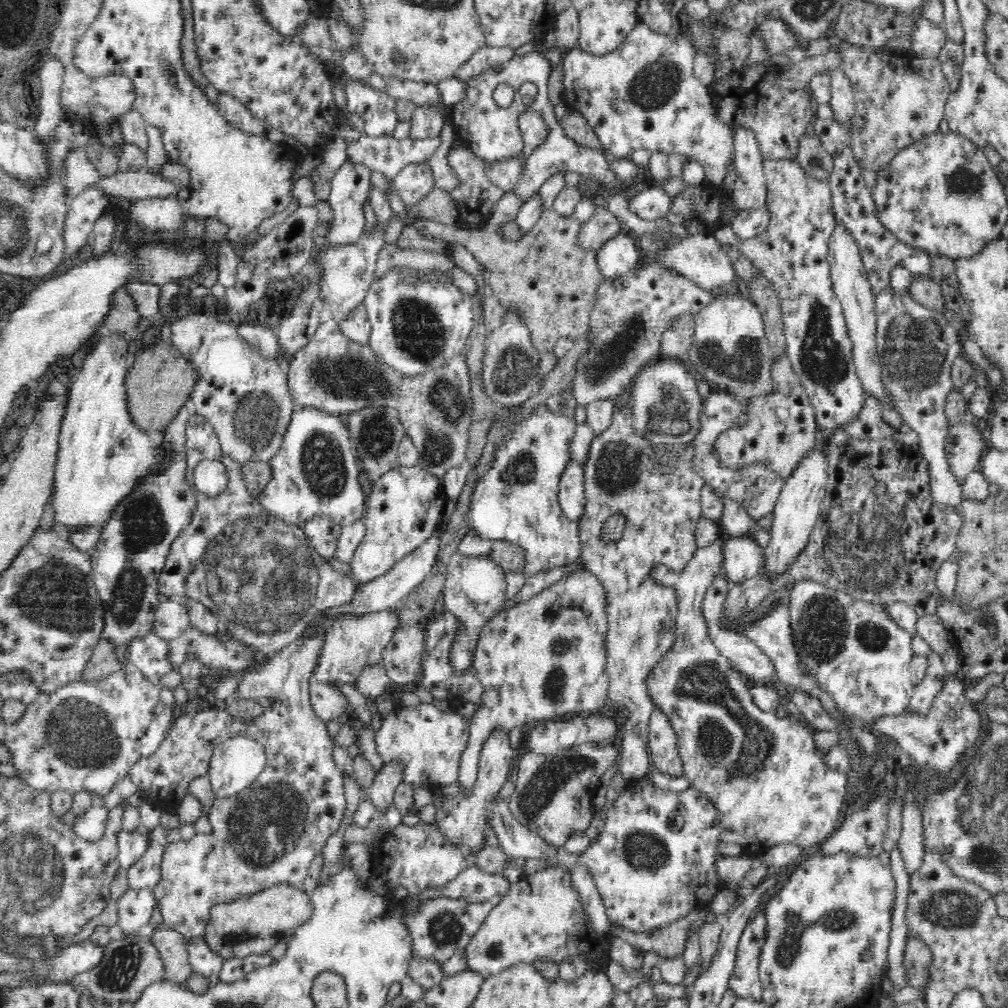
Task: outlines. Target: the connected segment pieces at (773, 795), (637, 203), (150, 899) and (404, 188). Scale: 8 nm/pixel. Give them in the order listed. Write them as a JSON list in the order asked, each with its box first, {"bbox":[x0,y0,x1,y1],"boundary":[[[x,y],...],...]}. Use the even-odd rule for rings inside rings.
[{"bbox":[642,531,846,853],"boundary":[[[721,531],[714,542],[699,547],[684,574],[672,574],[664,565],[651,567],[648,579],[665,587],[676,587],[678,618],[672,646],[651,664],[650,670],[646,670],[642,684],[646,685],[644,691],[653,708],[666,716],[677,734],[678,748],[684,761],[683,776],[691,784],[690,788],[704,793],[718,813],[722,826],[719,842],[742,846],[758,842],[760,848],[793,844],[809,853],[838,827],[846,773],[829,768],[824,754],[814,746],[813,729],[800,717],[788,715],[780,718],[758,707],[738,670],[714,644],[702,605],[714,575],[722,570],[725,538]]]},{"bbox":[629,184,674,220],"boundary":[[[655,184],[650,187],[645,195],[640,194],[629,201],[629,209],[647,220],[666,218],[672,205],[674,196],[672,196],[663,186]]]},{"bbox":[118,889,155,936],"boundary":[[[128,889],[118,898],[118,928],[125,936],[140,934],[148,926],[155,908],[155,898],[151,889]]]},{"bbox":[392,162,434,204],"boundary":[[[426,162],[402,166],[392,183],[399,190],[401,199],[409,204],[418,202],[434,187],[432,173]]]}]

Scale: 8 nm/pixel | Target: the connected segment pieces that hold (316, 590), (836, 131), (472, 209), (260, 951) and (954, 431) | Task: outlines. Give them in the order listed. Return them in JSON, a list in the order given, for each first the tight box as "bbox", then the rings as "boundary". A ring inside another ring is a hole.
[{"bbox":[156,411,362,660],"boundary":[[[191,411],[187,420],[187,436],[190,444],[190,466],[186,478],[196,494],[195,508],[190,512],[186,526],[178,532],[178,536],[174,536],[170,544],[170,552],[162,571],[159,572],[156,588],[166,596],[183,596],[189,591],[190,595],[205,604],[218,617],[220,631],[227,630],[242,641],[252,643],[254,648],[264,654],[265,660],[270,660],[292,644],[311,619],[318,618],[330,608],[350,606],[358,592],[362,592],[362,585],[334,572],[328,558],[318,554],[308,543],[304,525],[284,522],[262,509],[258,497],[249,493],[243,480],[243,464],[223,457],[219,439],[206,416]],[[205,459],[221,461],[228,471],[227,490],[218,497],[207,496],[195,489],[194,470]]]},{"bbox":[809,117,929,294],"boundary":[[[815,117],[809,128],[820,141],[822,148],[832,157],[833,169],[828,181],[832,191],[833,211],[858,241],[873,294],[880,294],[888,286],[890,272],[898,264],[910,270],[915,277],[929,276],[929,260],[926,251],[910,246],[906,241],[900,240],[896,233],[890,231],[890,228],[884,227],[878,207],[875,205],[873,191],[868,188],[862,177],[863,168],[857,163],[856,153],[851,147],[851,138],[846,133],[846,129],[836,125],[832,118],[822,119],[820,117]]]},{"bbox":[446,141,508,232],"boundary":[[[454,141],[446,156],[455,180],[454,186],[447,191],[450,193],[452,226],[455,226],[456,230],[474,232],[487,224],[496,204],[504,198],[508,190],[493,178],[492,161],[480,158],[466,144]]]},{"bbox":[206,882,312,958],"boundary":[[[282,882],[213,910],[206,936],[208,945],[222,958],[264,955],[276,944],[287,944],[312,915],[310,897],[301,885]]]},{"bbox":[945,422,983,486],"boundary":[[[962,422],[949,428],[945,441],[947,462],[949,470],[961,486],[970,472],[980,466],[983,451],[982,436],[970,422]]]}]

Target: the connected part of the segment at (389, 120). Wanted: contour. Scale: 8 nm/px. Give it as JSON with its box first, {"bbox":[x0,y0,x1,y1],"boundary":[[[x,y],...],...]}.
{"bbox":[347,84,399,137],"boundary":[[[350,84],[347,93],[349,120],[357,130],[371,137],[392,137],[399,122],[394,96]]]}

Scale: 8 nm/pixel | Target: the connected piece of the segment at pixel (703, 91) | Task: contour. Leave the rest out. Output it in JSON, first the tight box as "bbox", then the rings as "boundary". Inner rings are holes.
{"bbox":[563,22,734,186],"boundary":[[[638,22],[618,48],[606,54],[592,54],[580,48],[569,50],[563,60],[564,102],[579,110],[596,129],[603,148],[616,159],[628,158],[636,150],[687,154],[706,171],[707,182],[719,186],[732,169],[734,129],[722,120],[713,105],[713,92],[696,76],[698,51],[687,36],[670,36],[654,32],[644,22]]]}

